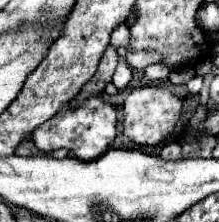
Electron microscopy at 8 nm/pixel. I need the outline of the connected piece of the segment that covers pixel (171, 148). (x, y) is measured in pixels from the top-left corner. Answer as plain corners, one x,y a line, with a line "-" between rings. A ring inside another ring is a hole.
167,142
161,150
161,158
163,160
179,160
181,158
181,144
179,142

